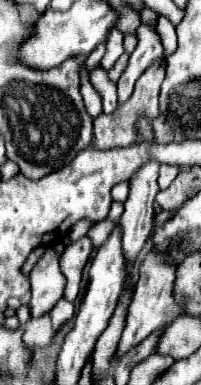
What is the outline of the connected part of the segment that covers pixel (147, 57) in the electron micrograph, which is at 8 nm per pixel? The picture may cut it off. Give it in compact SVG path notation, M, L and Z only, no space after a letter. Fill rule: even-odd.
M142 22L140 28L136 30L136 34L138 34L138 46L130 56L128 68L124 70L124 74L118 80L118 104L124 104L132 96L136 80L154 62L154 58L164 56L164 46L162 46L162 40L160 40L154 24Z

